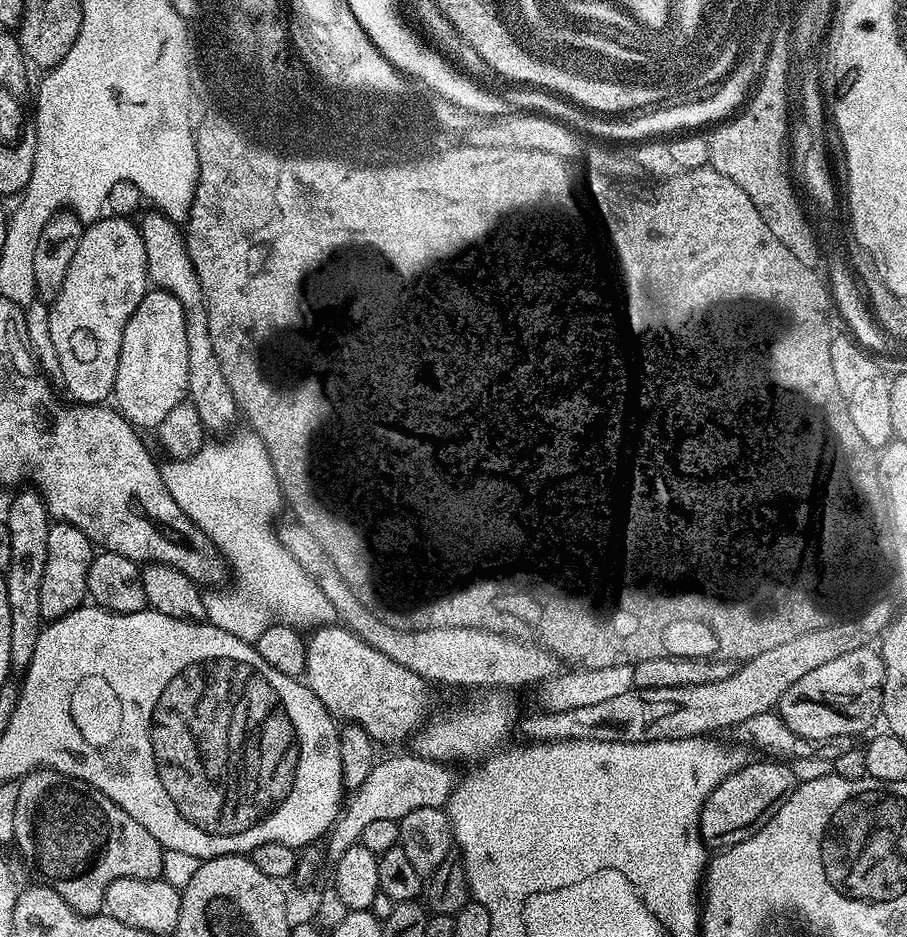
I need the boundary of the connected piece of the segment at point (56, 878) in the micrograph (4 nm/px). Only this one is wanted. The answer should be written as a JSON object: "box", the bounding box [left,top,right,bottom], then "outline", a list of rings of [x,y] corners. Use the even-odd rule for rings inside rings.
{"box":[15,768,164,916],"outline":[[[38,768],[19,781],[18,804],[15,807],[15,846],[20,847],[24,860],[37,872],[39,879],[55,890],[61,898],[84,916],[95,916],[103,909],[106,890],[118,878],[159,880],[163,874],[164,847],[144,829],[118,802],[106,798],[102,790],[84,780],[55,772],[53,768]]]}

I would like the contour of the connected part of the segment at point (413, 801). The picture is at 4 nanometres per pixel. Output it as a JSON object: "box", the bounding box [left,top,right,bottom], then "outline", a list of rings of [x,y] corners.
{"box":[325,754,456,864],"outline":[[[419,754],[394,756],[381,759],[371,768],[369,777],[362,786],[353,791],[353,796],[345,803],[342,813],[337,817],[326,838],[325,859],[334,864],[350,850],[350,846],[359,843],[361,834],[373,822],[379,819],[397,821],[416,809],[441,808],[447,805],[456,785],[450,767],[439,760],[426,759]]]}

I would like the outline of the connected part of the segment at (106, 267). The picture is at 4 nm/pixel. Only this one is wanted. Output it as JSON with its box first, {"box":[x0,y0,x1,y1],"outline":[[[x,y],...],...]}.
{"box":[48,215,150,404],"outline":[[[105,215],[85,227],[70,261],[70,270],[62,278],[62,290],[51,301],[48,312],[48,340],[60,367],[60,376],[76,404],[104,404],[113,395],[118,374],[118,354],[122,350],[122,330],[134,314],[138,302],[150,290],[146,246],[140,237],[139,227],[123,216]]]}

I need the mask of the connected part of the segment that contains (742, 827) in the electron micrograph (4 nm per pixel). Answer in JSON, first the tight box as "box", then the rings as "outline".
{"box":[700,763,798,849],"outline":[[[745,763],[730,773],[706,798],[700,811],[700,839],[709,849],[726,849],[762,830],[762,826],[782,810],[786,798],[795,790],[798,777],[787,763],[764,763],[768,764]]]}

